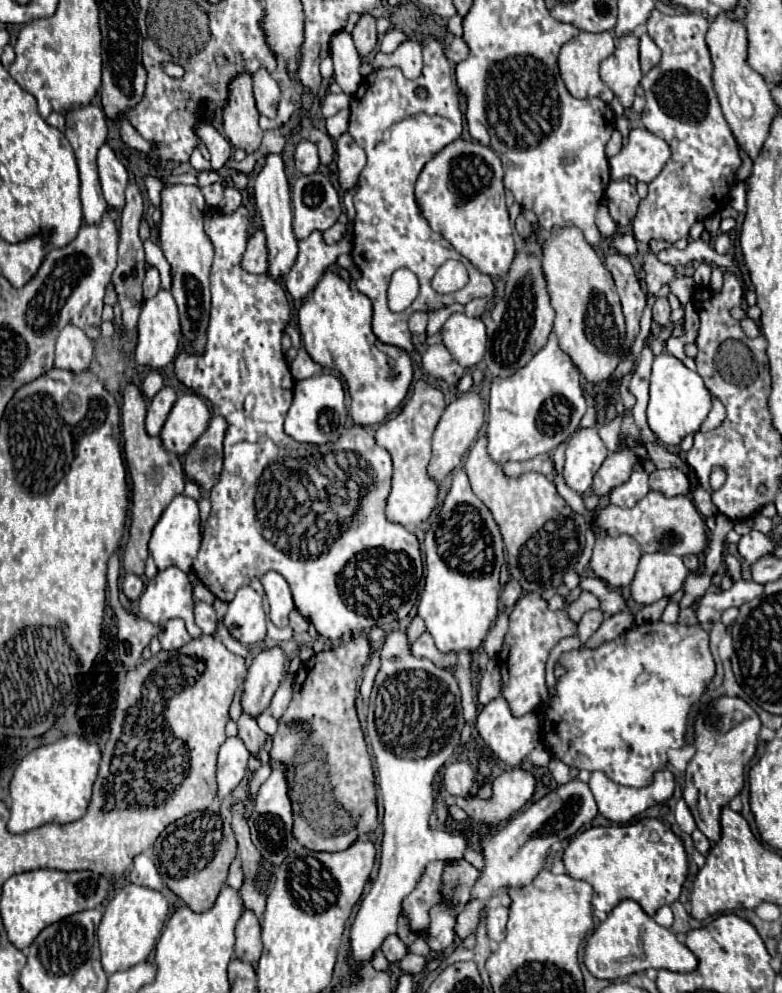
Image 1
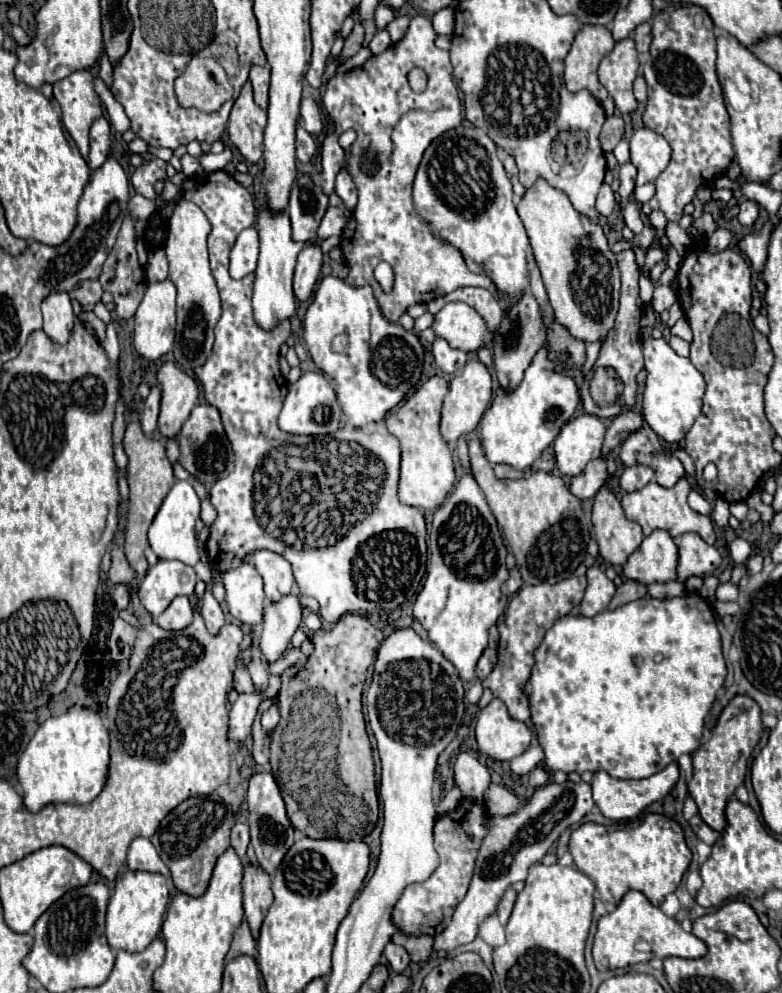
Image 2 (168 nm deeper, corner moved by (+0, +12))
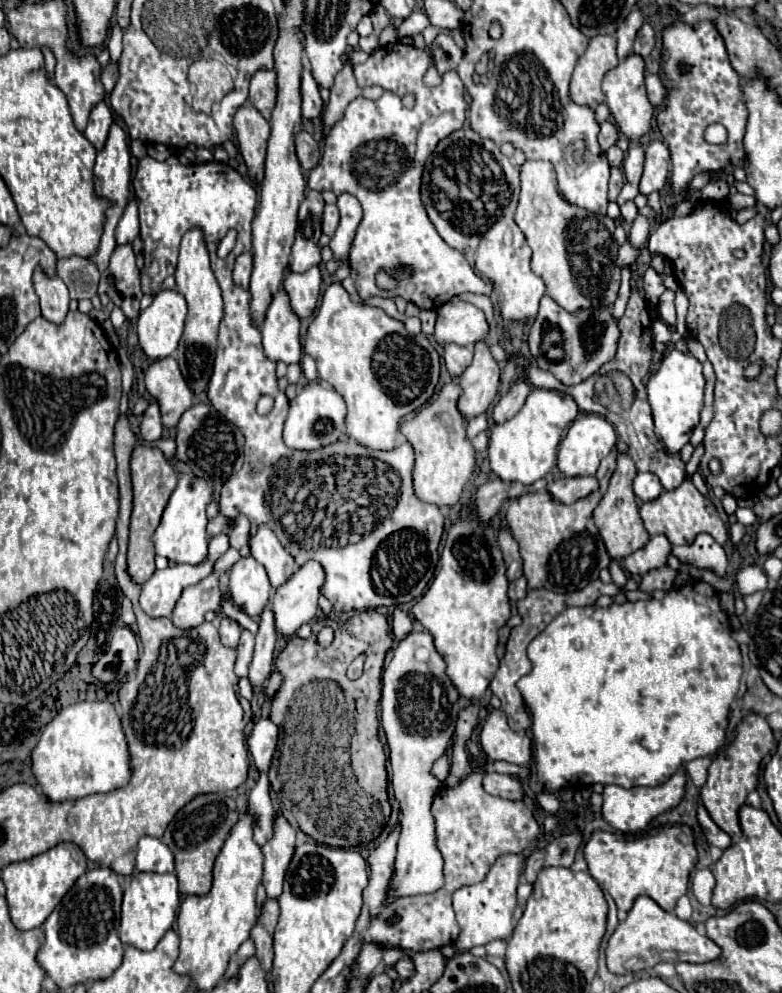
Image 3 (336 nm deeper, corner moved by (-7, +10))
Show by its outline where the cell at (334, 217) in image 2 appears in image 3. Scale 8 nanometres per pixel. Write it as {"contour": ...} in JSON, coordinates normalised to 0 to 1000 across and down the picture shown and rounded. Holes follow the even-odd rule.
{"contour":[[[416,206],[416,210],[413,210],[413,235],[423,239],[428,235],[431,227],[434,227],[434,210],[431,210],[431,206]]]}

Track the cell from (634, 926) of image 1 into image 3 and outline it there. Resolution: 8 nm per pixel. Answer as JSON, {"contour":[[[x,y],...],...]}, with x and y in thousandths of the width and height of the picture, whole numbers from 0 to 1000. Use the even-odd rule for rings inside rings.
{"contour":[[[815,903],[809,915],[804,917],[804,923],[792,930],[786,940],[779,946],[776,952],[776,974],[781,980],[812,980],[827,974],[840,972],[845,966],[845,960],[855,958],[858,968],[881,968],[881,970],[904,970],[914,968],[922,962],[922,954],[909,948],[902,942],[894,942],[889,934],[873,925],[868,925],[863,919],[848,917],[832,903]]]}

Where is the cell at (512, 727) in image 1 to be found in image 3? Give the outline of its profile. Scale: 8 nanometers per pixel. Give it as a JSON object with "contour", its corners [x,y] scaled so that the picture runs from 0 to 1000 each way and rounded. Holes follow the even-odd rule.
{"contour":[[[630,714],[616,730],[614,751],[630,766],[648,766],[656,770],[674,770],[679,766],[679,744],[671,738],[659,738],[648,730],[641,714]]]}

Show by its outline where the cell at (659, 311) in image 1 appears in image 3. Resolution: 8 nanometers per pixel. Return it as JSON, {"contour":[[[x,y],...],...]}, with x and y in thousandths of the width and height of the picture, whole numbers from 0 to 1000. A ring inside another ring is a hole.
{"contour":[[[850,291],[850,295],[843,301],[843,317],[848,323],[853,323],[853,327],[863,327],[863,293]]]}

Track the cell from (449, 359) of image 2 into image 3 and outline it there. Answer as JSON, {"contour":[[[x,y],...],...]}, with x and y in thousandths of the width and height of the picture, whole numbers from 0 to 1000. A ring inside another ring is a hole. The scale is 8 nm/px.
{"contour":[[[569,347],[569,368],[572,368],[572,374],[579,378],[579,380],[587,380],[592,378],[592,374],[600,370],[602,362],[605,362],[605,351],[602,349],[590,349],[590,347]]]}

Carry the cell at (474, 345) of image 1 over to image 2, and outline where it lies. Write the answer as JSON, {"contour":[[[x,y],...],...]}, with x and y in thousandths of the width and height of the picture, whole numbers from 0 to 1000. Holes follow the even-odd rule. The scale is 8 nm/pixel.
{"contour":[[[591,303],[573,305],[563,315],[558,315],[555,335],[573,343],[575,349],[604,355],[619,347],[621,325],[619,321]]]}

